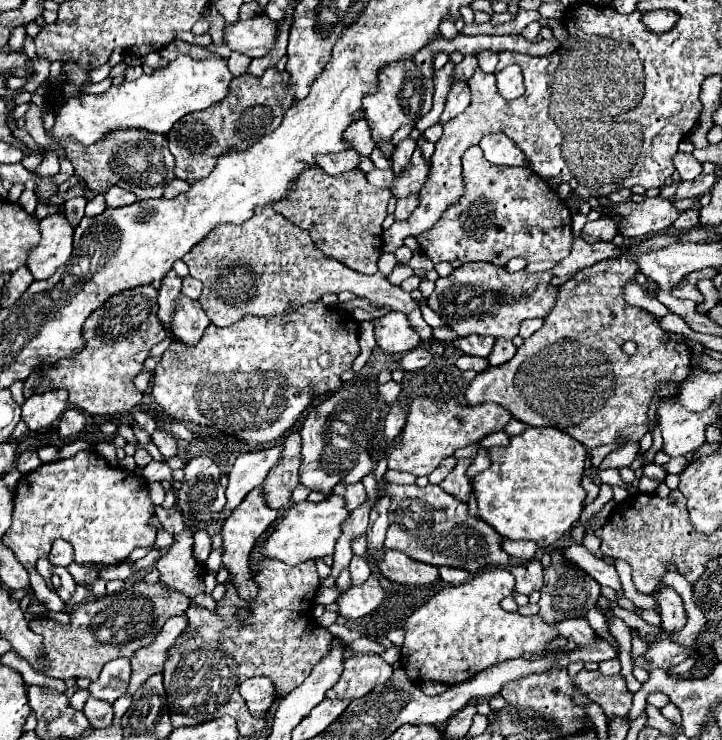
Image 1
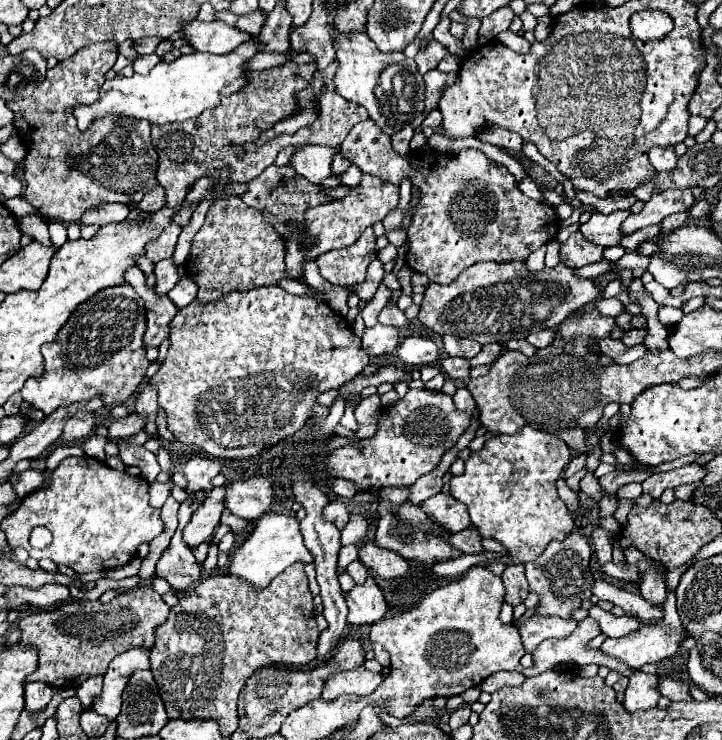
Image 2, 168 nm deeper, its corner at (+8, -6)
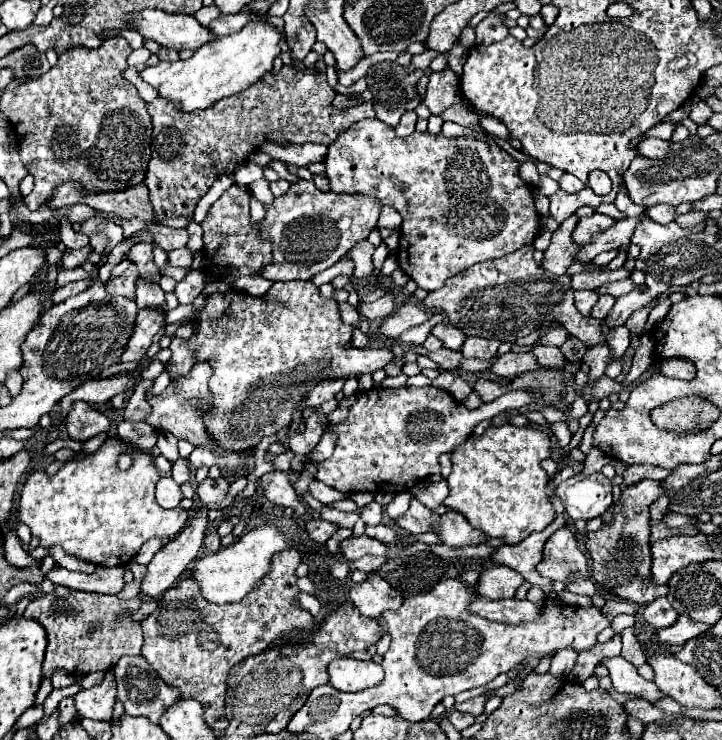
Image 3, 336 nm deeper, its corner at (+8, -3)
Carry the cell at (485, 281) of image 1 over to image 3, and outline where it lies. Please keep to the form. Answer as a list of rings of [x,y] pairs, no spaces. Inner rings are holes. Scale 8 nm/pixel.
[[[528,245],[500,259],[474,263],[460,275],[448,279],[442,289],[430,291],[422,303],[426,309],[444,313],[452,327],[458,327],[472,337],[514,341],[540,329],[548,321],[562,321],[566,331],[584,341],[588,347],[606,343],[606,335],[610,333],[606,321],[582,317],[578,313],[574,305],[574,289],[570,287],[572,277],[568,273],[552,275],[550,271],[538,267],[532,255],[534,247]]]

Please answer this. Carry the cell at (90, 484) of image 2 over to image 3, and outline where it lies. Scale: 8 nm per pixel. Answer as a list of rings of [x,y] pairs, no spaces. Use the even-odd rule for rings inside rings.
[[[108,437],[106,443],[96,453],[88,455],[84,461],[66,463],[54,475],[48,475],[44,469],[30,473],[30,477],[24,483],[22,493],[20,493],[18,521],[32,529],[32,537],[38,537],[42,547],[58,545],[76,559],[90,561],[100,567],[122,567],[134,559],[134,555],[140,551],[142,543],[146,543],[152,537],[174,539],[182,531],[184,523],[188,521],[186,509],[182,509],[182,507],[162,509],[156,503],[154,487],[156,487],[158,479],[160,479],[160,473],[154,467],[154,461],[148,453],[126,447],[118,437]],[[124,451],[134,455],[134,465],[128,471],[120,471],[116,465],[118,455]]]

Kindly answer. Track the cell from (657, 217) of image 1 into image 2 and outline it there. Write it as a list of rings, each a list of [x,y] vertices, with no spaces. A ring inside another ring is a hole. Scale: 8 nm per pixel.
[[[616,210],[612,214],[600,214],[594,212],[592,218],[580,226],[580,232],[594,244],[600,246],[616,246],[620,244],[620,240],[624,238],[624,234],[620,232],[622,222],[630,216],[628,210]]]

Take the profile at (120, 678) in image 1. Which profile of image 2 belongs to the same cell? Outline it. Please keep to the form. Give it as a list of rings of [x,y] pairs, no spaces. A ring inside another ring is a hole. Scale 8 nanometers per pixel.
[[[92,676],[92,678],[88,678],[84,684],[78,686],[76,696],[80,698],[82,706],[88,708],[88,706],[92,704],[92,700],[100,694],[100,690],[102,690],[102,676]]]

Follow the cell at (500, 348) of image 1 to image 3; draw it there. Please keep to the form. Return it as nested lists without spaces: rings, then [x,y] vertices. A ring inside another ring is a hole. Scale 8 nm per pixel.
[[[468,337],[462,355],[466,359],[494,359],[498,353],[500,341],[498,339],[480,339],[480,337]]]

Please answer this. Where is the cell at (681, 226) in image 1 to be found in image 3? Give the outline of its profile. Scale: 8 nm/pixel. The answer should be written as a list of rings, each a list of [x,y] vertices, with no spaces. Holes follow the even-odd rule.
[[[658,203],[658,205],[650,207],[646,213],[650,215],[652,221],[656,221],[660,225],[668,225],[668,223],[672,223],[676,219],[676,207],[668,205],[668,203]]]

